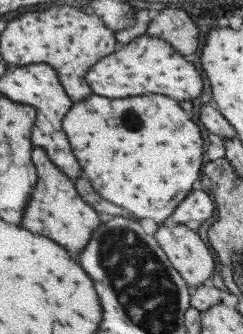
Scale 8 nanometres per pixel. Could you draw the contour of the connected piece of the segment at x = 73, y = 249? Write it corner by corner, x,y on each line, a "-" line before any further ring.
33,148
33,162
37,168
37,184
35,184
31,200
25,208
21,226
25,226
27,230
31,230
39,236
47,236
47,238
55,240
57,244
67,248
67,252
71,256
77,256
85,248
92,232
103,222
105,217
91,208
90,204
85,204
86,201
79,196
73,179
61,172
51,162
47,153
43,152
43,148

